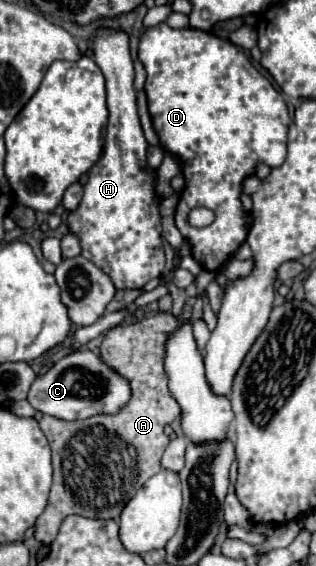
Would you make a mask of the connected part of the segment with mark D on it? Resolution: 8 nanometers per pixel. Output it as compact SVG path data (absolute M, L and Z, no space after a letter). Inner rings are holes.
M160 23L160 25L148 29L148 31L144 33L144 37L140 39L140 45L138 45L138 59L140 59L140 63L144 65L144 69L146 69L146 73L148 73L144 91L146 91L146 95L148 95L148 107L150 107L152 123L154 123L154 129L156 129L156 133L158 133L158 137L160 137L160 143L162 143L162 147L164 147L166 151L170 151L172 155L180 157L180 159L182 159L182 165L184 165L184 171L182 171L182 173L184 173L184 179L186 179L186 189L182 191L182 197L180 197L178 207L176 207L176 217L174 217L176 227L178 227L180 233L190 241L194 259L196 259L204 269L216 271L216 269L220 269L220 267L226 263L228 255L232 255L232 253L242 245L242 241L244 241L246 235L248 235L248 225L252 223L250 213L246 213L246 211L242 209L242 203L240 203L240 199L238 199L240 193L242 193L242 181L244 181L244 177L248 177L248 175L252 175L252 173L256 171L256 165L258 165L258 163L266 163L268 167L278 167L278 165L284 163L284 159L286 159L288 127L290 127L292 119L290 119L290 115L288 115L286 103L284 103L284 99L280 97L280 93L272 87L272 83L270 83L266 77L262 77L262 75L252 67L252 63L250 63L248 57L244 55L244 49L242 49L242 47L236 47L236 45L230 43L228 39L220 39L220 37L208 33L208 31L190 29L190 27L186 27L186 29L172 29L172 27L168 27L166 23ZM196 207L206 207L206 209L214 211L214 215L216 215L214 223L208 225L208 227L200 227L200 229L198 229L198 227L192 227L192 225L188 223L188 213L190 213L192 209L196 209Z

